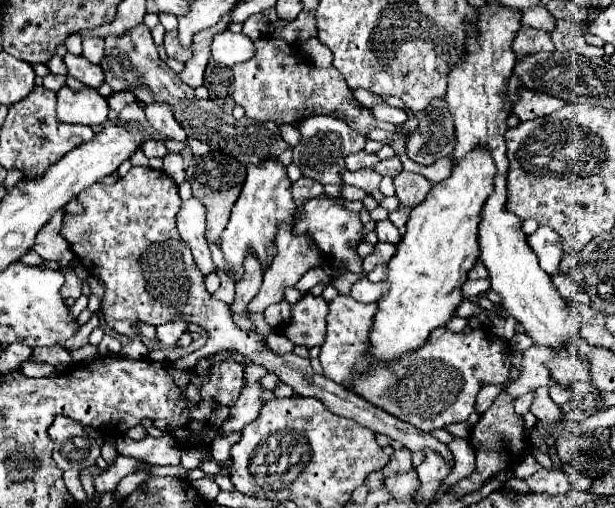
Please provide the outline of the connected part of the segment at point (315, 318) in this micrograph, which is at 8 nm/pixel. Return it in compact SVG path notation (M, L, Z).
M304 294L290 310L290 322L282 334L300 346L322 346L326 338L326 314L328 302L322 296Z

